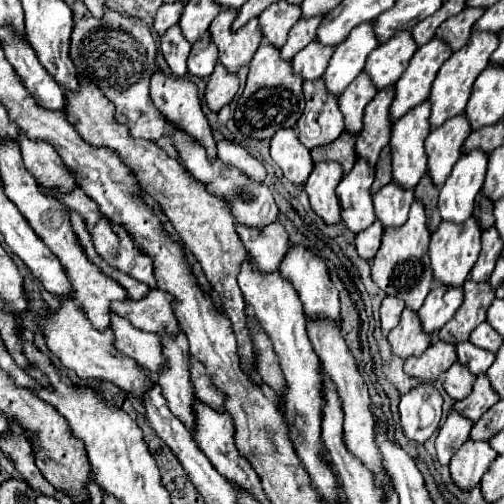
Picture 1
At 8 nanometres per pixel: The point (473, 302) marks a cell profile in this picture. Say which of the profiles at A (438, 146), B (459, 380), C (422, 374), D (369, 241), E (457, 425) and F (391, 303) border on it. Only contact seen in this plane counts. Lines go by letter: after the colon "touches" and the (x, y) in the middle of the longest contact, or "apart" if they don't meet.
A: apart
B: apart
C: touches (445, 341)
D: apart
E: apart
F: apart

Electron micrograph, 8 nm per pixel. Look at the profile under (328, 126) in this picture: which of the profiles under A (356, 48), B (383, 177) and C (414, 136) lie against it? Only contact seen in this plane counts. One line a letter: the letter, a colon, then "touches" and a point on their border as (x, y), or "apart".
A: touches (326, 89)
B: apart
C: apart

